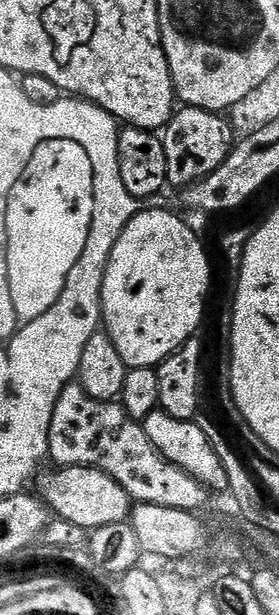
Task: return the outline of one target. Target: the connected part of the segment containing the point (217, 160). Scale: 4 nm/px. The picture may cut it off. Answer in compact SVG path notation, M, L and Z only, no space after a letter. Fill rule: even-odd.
M187 106L181 107L162 129L162 139L166 150L168 183L177 190L189 188L194 182L214 174L214 170L226 162L234 147L231 123L221 113Z

